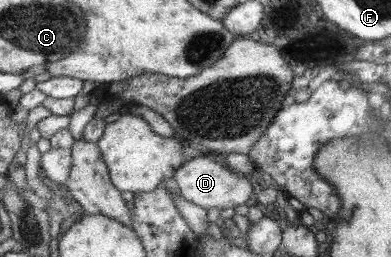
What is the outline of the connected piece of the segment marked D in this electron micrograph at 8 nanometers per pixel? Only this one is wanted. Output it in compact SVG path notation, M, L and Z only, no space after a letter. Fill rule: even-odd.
M204 155L184 161L182 166L175 170L172 182L177 185L186 200L206 209L234 209L240 204L250 205L248 200L254 198L254 180L248 180L248 176L241 173L230 172L229 168L216 164L214 160L208 160Z

